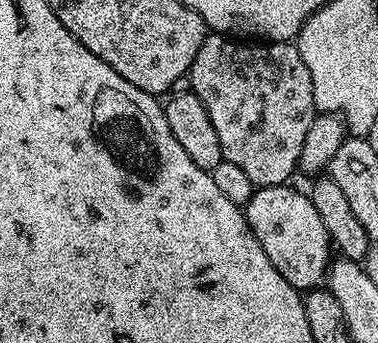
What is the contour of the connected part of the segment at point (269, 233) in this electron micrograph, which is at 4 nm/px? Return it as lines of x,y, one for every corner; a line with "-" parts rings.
275,184
269,188
257,187
252,193
250,202
243,205
244,216
248,219
250,230
254,238
266,250
266,258
274,262
274,270
290,282
298,290
311,290
321,287
325,283
328,274
328,265
334,256
332,239
326,234
326,226
322,226
322,218
318,218
318,210
314,210
314,202
311,195
299,192
288,184

